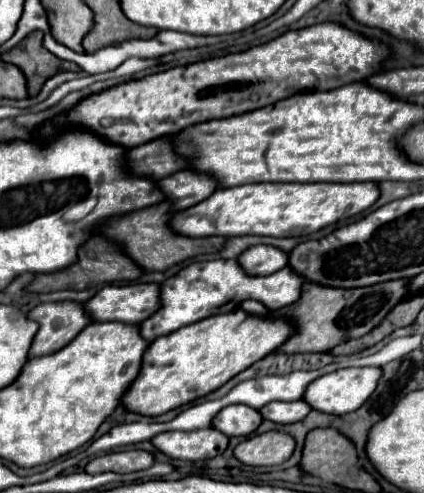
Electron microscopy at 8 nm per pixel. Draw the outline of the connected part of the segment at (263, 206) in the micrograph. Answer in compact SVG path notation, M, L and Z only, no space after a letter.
M263 182L217 190L201 204L175 214L175 228L191 236L305 236L369 210L379 200L377 182Z

